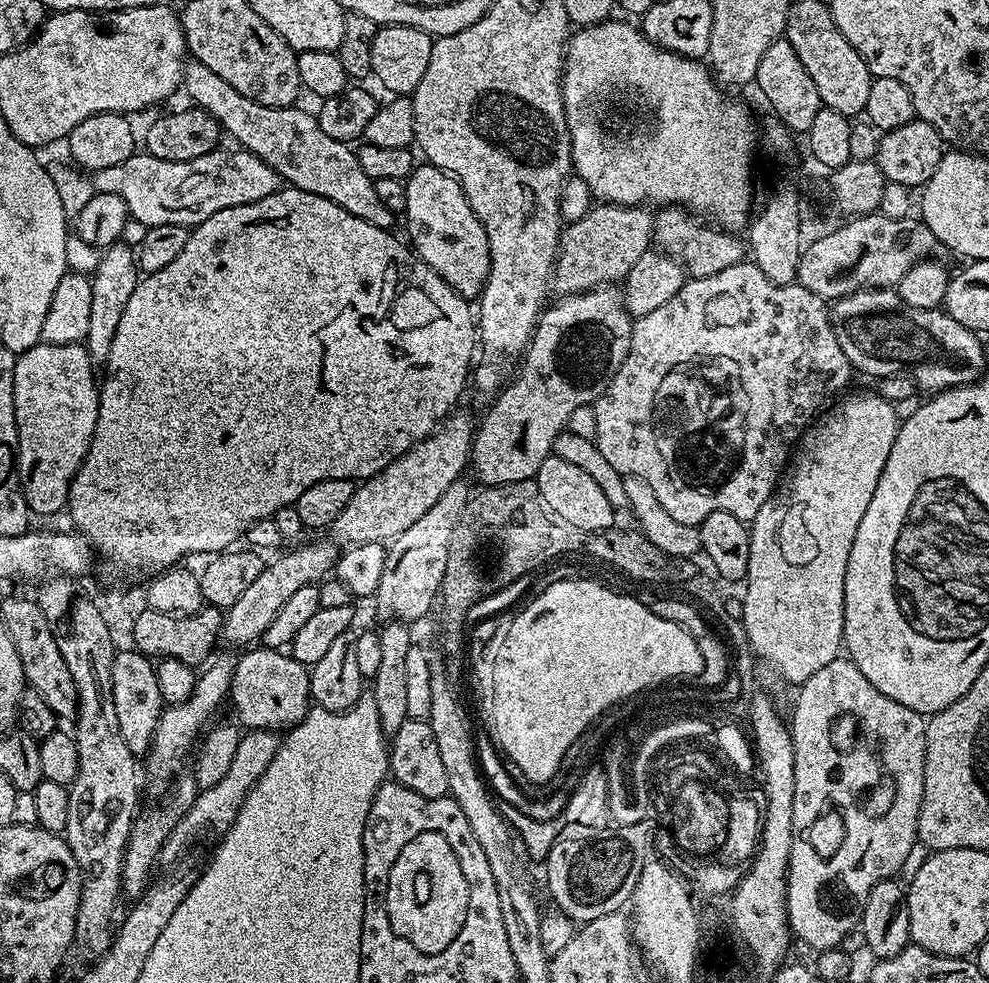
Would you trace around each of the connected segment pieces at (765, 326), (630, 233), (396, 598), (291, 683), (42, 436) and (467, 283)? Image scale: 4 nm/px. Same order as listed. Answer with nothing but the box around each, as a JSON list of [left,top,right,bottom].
[[594,263,854,526],[558,203,652,290],[374,487,470,622],[230,646,312,730],[12,342,100,516],[402,162,490,298]]

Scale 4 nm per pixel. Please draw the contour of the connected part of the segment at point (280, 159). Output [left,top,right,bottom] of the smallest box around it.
[182,59,394,229]

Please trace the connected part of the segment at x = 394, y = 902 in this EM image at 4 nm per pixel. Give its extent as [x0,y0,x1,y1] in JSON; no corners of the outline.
[378,828,474,952]

